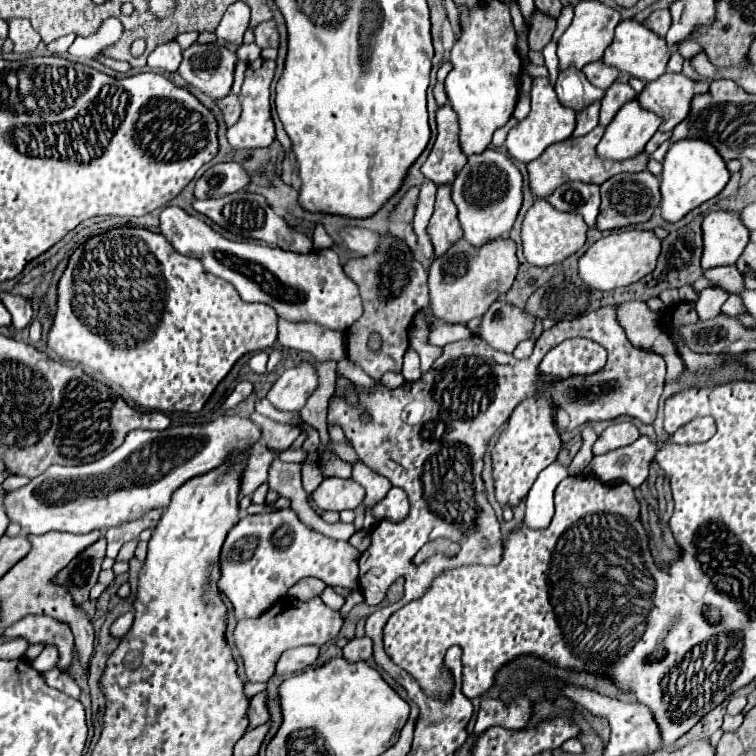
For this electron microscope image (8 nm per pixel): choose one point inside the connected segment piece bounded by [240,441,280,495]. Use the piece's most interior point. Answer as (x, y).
(260, 458)

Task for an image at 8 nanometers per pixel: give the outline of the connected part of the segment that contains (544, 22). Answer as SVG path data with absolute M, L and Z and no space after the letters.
M534 9L532 17L530 17L530 37L528 37L530 49L542 51L544 45L552 39L554 29L556 29L556 19L538 11L538 9Z

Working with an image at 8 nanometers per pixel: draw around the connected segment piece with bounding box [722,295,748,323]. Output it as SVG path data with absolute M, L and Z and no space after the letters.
M730 295L730 297L726 299L726 303L722 305L722 313L732 315L732 317L738 317L738 319L742 319L744 323L748 321L748 315L742 315L742 299L740 299L738 295Z

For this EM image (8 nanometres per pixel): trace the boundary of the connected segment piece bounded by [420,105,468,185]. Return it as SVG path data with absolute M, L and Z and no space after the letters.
M450 105L440 107L436 121L438 121L438 137L420 171L426 179L430 179L436 185L450 185L454 181L454 175L460 173L460 169L466 165L468 159L460 147L458 137L460 129L454 109Z

